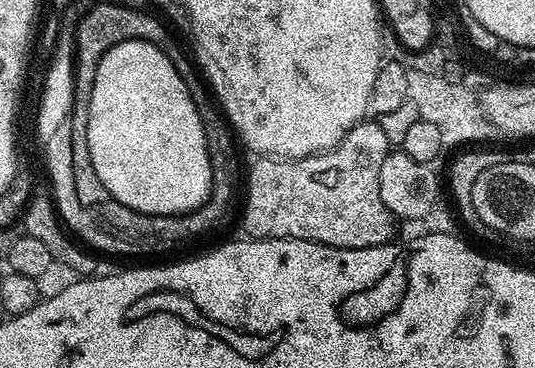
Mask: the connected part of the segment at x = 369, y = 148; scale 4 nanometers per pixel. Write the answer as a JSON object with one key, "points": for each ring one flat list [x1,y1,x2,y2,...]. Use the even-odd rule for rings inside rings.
{"points":[[364,119,354,125,339,145,312,157,259,159,247,177,247,202,243,205,243,229,248,238,305,239,342,249,364,249,386,245,395,233,397,219,381,203,379,172,381,162,392,152,393,143,381,131,378,120]]}

